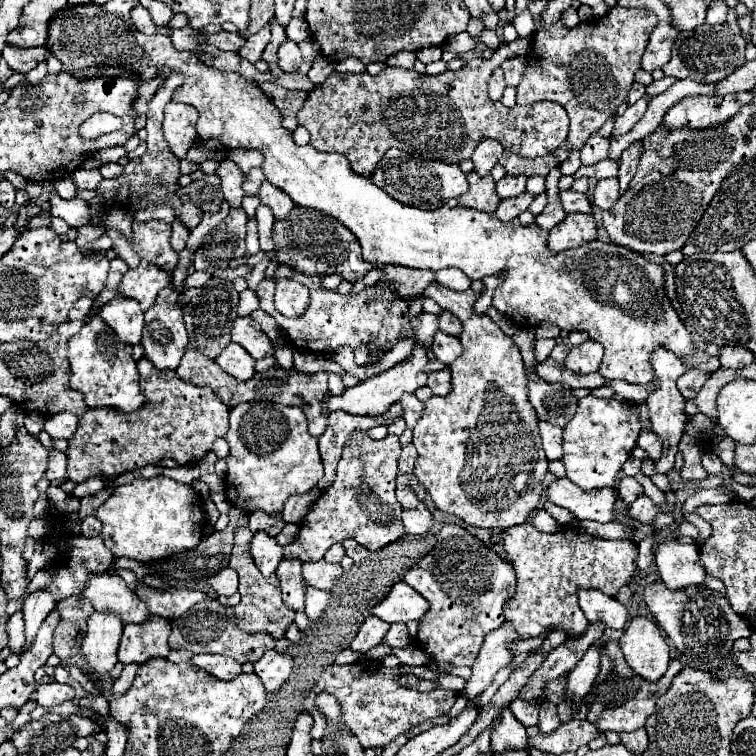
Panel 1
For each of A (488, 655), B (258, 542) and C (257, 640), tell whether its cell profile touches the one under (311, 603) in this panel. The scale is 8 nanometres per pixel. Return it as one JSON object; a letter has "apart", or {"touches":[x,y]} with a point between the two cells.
{"A":"apart","B":"apart","C":"apart"}

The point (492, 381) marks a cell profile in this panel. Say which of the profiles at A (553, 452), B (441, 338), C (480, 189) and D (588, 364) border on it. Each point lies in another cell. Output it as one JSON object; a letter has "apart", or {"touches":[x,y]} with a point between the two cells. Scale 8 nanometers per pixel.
{"A":{"touches":[541,442]},"B":{"touches":[462,349]},"C":"apart","D":"apart"}

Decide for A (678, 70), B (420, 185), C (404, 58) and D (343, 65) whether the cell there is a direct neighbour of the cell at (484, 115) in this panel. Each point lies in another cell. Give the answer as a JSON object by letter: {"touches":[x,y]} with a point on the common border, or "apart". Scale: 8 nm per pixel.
{"A":"apart","B":{"touches":[411,152]},"C":{"touches":[400,67]},"D":{"touches":[349,72]}}

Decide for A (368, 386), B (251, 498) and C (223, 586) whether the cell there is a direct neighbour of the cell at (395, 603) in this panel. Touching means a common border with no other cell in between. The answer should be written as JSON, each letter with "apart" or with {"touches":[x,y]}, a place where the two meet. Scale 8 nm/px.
{"A":"apart","B":"apart","C":"apart"}

